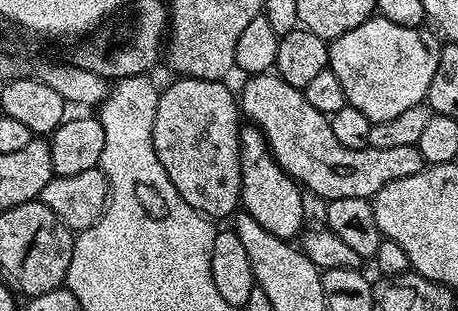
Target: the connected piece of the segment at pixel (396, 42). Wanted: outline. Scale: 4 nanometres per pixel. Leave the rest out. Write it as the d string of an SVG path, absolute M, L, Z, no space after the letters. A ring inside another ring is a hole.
M373 16L330 43L329 69L337 76L341 88L345 88L348 106L365 112L371 123L393 120L393 116L426 99L433 72L437 72L440 49L434 29L401 28L393 20Z

